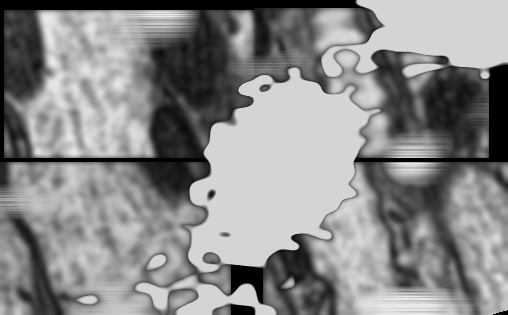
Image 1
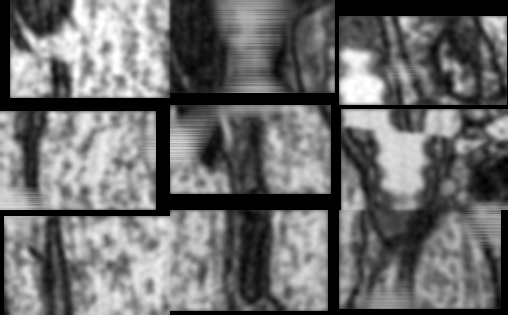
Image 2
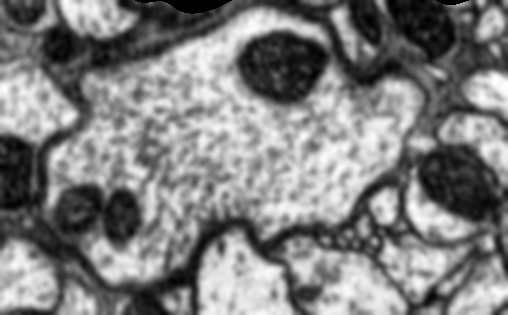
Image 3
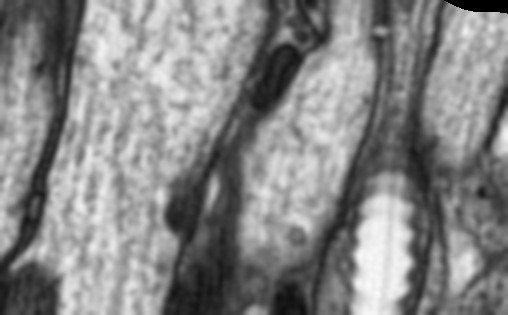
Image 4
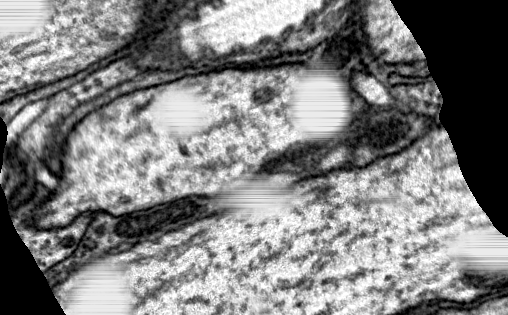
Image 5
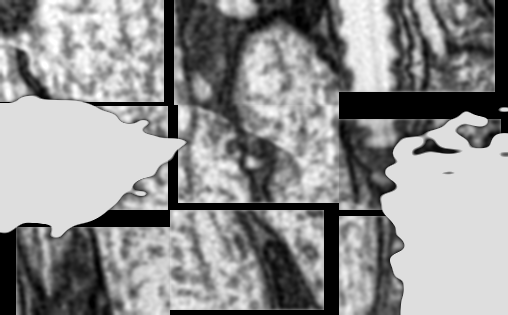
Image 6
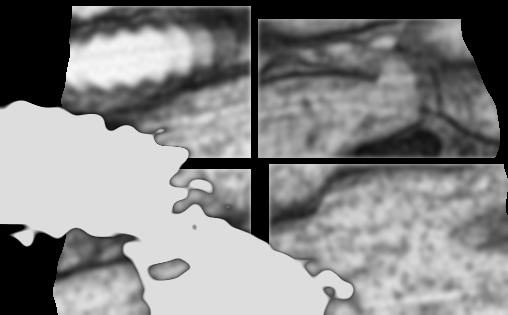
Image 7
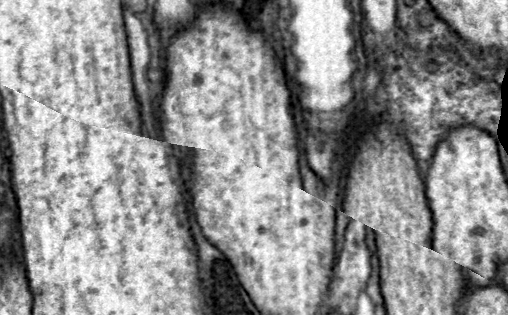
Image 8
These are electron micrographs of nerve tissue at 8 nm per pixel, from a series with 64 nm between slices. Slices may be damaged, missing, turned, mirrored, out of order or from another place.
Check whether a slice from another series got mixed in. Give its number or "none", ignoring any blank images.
3

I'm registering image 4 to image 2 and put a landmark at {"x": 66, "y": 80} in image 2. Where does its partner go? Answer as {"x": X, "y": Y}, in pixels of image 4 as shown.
{"x": 36, "y": 223}

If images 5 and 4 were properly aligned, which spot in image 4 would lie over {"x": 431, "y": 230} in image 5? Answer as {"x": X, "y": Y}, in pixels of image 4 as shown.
{"x": 92, "y": 285}

